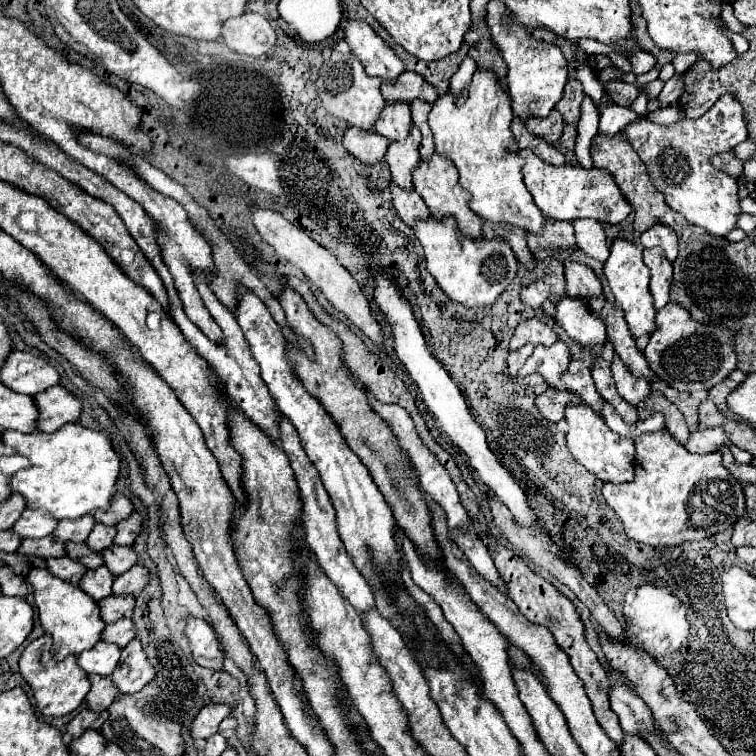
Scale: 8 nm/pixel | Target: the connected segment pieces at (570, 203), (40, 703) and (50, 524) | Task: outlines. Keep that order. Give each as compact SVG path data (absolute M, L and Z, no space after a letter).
M530 149L519 152L524 158L523 181L527 190L533 194L537 208L545 218L553 220L577 220L577 218L593 218L603 224L617 224L625 220L631 212L629 202L619 192L613 178L603 170L585 170L581 166L549 166L539 160Z
M43 634L41 638L33 640L19 658L19 670L21 670L21 676L33 688L33 696L37 700L37 708L41 710L41 714L43 716L65 716L83 702L83 698L89 690L89 680L87 680L87 674L83 674L83 670L79 670L75 656L67 656L65 660L57 662L51 658L49 648L51 648L49 634Z
M25 510L11 530L15 534L29 534L21 538L43 538L43 536L49 536L55 530L55 526L57 526L55 518L47 514L39 514L37 510Z

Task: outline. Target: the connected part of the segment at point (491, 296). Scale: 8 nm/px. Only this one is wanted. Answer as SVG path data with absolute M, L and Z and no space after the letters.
M431 218L427 222L419 222L419 226L415 226L415 236L425 250L427 270L437 280L437 286L449 300L469 310L491 306L517 274L517 260L507 242L487 242L485 238L471 240L467 236L459 236L451 218L441 222Z

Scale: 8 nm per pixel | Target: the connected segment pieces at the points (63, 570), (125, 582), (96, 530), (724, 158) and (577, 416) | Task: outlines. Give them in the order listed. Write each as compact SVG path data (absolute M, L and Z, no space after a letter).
M63 556L63 558L47 558L45 562L47 562L47 570L53 576L57 576L57 578L69 582L69 584L77 584L79 578L83 576L83 572L87 570L85 566L79 566L79 562L71 562L71 558L67 558L67 556Z
M135 564L127 572L113 578L113 594L139 594L145 588L147 580L149 572L141 564Z
M95 524L89 538L85 540L85 544L95 550L101 552L103 548L113 544L113 536L115 536L115 526L105 526L105 524Z
M727 152L727 154L713 156L713 158L711 158L711 164L713 164L717 170L721 170L721 172L733 176L733 178L737 178L737 176L741 176L741 172L743 172L741 166L743 166L744 161L739 160L733 152Z
M585 404L567 406L565 420L569 424L567 448L571 454L577 454L579 464L583 464L587 470L591 470L603 482L611 482L611 484L631 482L631 478L635 476L635 468L633 468L635 446L631 440L623 440L615 432L611 432L607 428L607 424L603 422L603 418Z

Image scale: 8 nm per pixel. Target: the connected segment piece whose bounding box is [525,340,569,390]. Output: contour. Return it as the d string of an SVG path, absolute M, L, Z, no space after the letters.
M557 340L553 346L543 348L537 346L531 354L531 358L525 362L525 372L537 372L545 378L549 388L557 390L559 380L563 378L563 374L567 372L569 366L569 352L567 346Z

